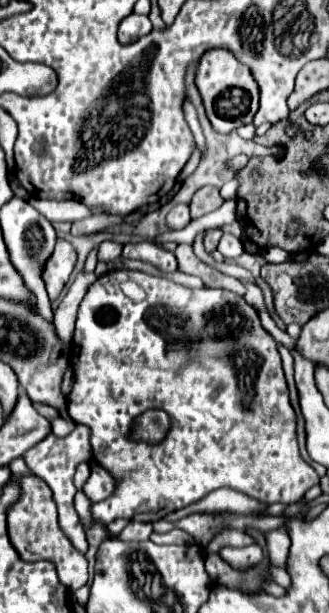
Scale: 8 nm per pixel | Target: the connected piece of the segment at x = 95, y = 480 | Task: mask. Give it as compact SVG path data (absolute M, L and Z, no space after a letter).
M94 459L90 461L90 477L84 485L84 493L94 503L114 493L114 477L110 477L110 473L106 473L106 469L102 469Z

